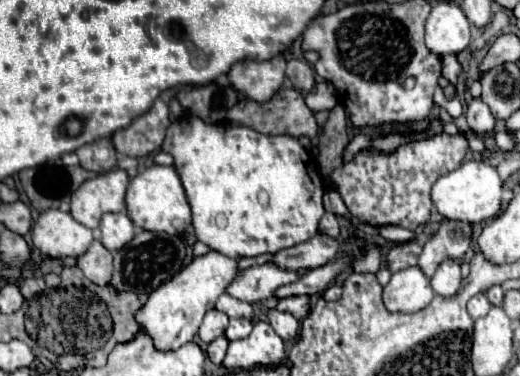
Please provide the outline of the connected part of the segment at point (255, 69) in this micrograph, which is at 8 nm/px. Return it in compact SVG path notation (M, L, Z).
M277 54L271 60L265 60L261 64L257 62L237 62L227 78L229 82L245 92L255 102L267 102L271 96L281 88L285 80L285 56Z

